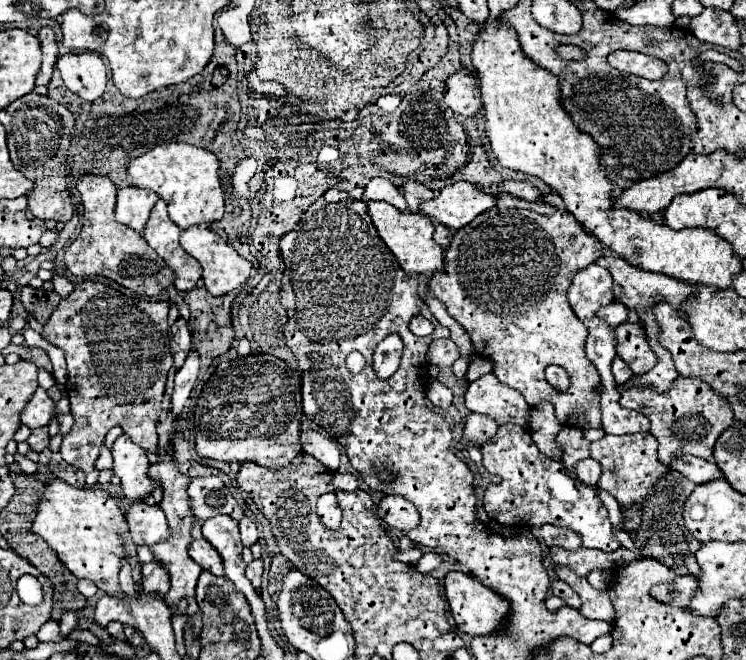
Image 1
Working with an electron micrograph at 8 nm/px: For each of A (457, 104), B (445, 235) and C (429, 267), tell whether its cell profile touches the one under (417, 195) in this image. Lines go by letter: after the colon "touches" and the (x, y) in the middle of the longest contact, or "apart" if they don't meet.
A: apart
B: apart
C: touches (413, 212)

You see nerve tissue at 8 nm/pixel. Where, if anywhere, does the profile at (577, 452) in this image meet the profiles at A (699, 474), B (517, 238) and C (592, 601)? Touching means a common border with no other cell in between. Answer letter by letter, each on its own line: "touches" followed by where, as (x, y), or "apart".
A: apart
B: touches (573, 427)
C: apart

